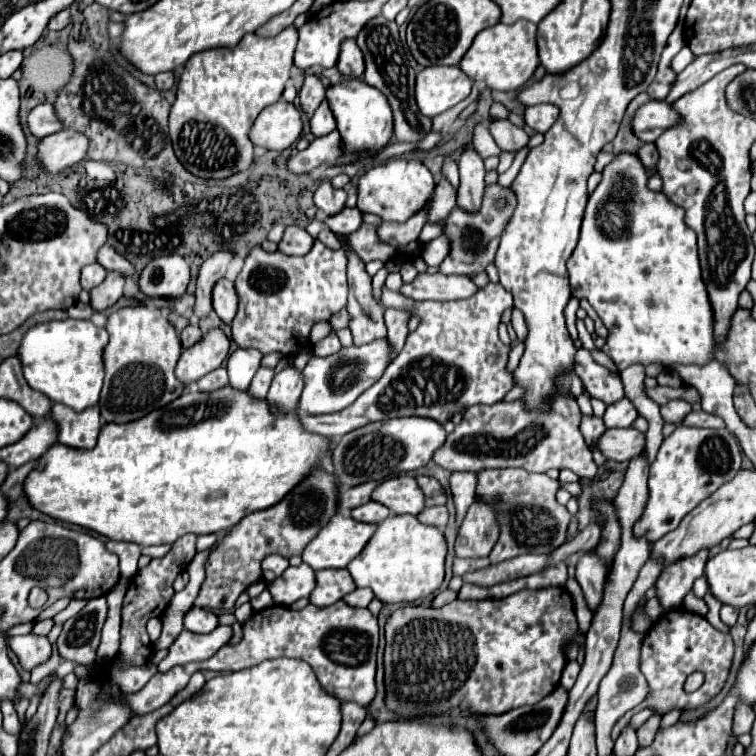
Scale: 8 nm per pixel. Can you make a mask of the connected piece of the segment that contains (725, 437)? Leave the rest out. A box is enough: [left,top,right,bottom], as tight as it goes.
[638,424,742,542]

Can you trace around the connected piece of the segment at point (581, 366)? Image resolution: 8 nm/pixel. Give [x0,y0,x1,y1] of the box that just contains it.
[574,348,624,402]

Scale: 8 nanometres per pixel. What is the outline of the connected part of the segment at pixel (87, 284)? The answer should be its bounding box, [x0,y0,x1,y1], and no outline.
[82,264,106,290]

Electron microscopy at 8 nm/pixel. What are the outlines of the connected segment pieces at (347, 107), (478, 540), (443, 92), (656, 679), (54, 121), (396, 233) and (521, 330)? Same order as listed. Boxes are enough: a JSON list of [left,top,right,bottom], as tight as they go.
[[326,78,394,150],[456,502,498,558],[416,66,472,118],[612,608,734,740],[28,104,62,138],[378,206,428,246],[512,308,526,342]]

